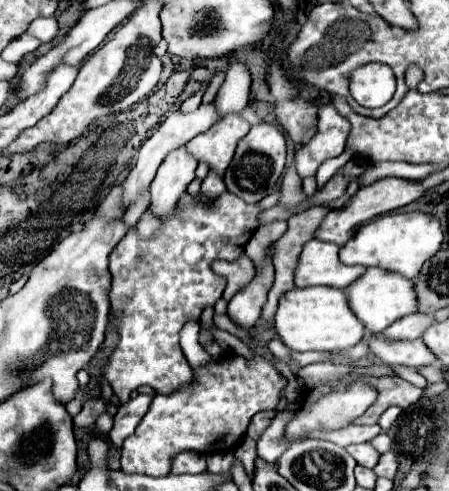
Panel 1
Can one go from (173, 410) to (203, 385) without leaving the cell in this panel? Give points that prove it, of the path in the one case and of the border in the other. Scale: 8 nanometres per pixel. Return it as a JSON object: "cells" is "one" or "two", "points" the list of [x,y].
{"cells":"one","points":[[186,394]]}

